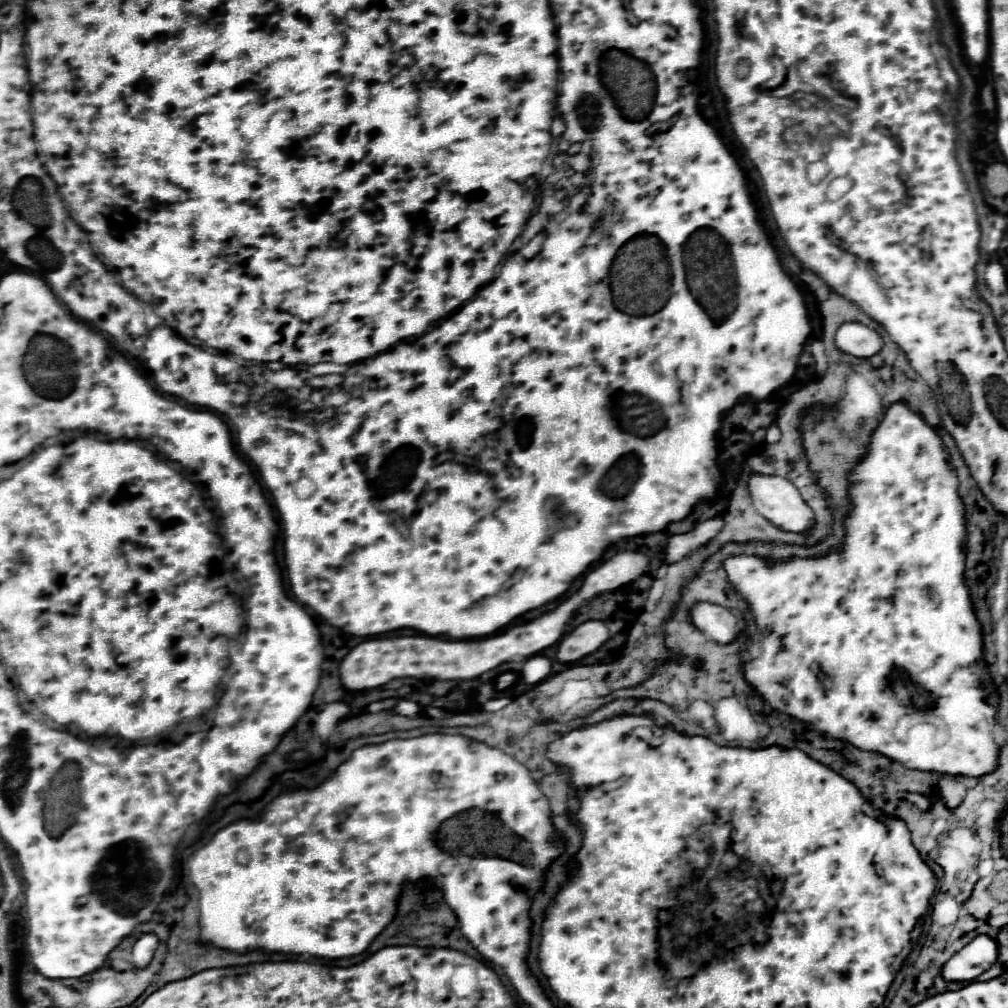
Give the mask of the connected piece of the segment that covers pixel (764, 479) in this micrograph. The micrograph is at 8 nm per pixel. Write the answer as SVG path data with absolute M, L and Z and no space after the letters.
M755 474L749 480L749 492L757 512L777 528L797 534L809 534L813 530L813 510L801 498L793 482L781 476Z

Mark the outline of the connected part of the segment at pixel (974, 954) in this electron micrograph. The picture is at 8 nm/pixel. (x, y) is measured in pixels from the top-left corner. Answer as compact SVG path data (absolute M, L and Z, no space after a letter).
M977 936L955 952L941 970L947 982L971 982L997 960L997 946L989 936Z

